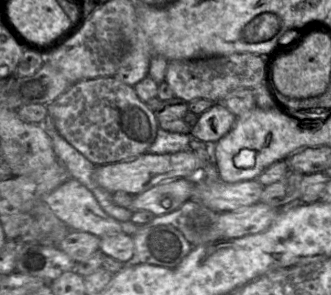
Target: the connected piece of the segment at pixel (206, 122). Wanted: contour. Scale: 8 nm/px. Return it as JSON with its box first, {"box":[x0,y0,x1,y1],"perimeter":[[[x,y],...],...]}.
{"box":[190,103,236,144],"perimeter":[[[214,103],[198,116],[196,124],[190,128],[190,135],[206,144],[215,144],[232,129],[236,119],[222,103]]]}

